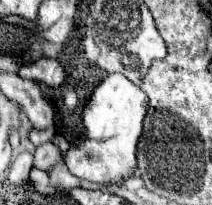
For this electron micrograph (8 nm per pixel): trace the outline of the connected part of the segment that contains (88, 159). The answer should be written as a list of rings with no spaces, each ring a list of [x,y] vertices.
[[[108,74],[98,84],[84,108],[84,132],[80,136],[80,142],[64,154],[64,164],[68,166],[70,174],[102,184],[112,184],[132,174],[136,168],[136,142],[142,134],[142,120],[146,116],[146,110],[148,96],[142,88],[132,84],[126,76]]]

